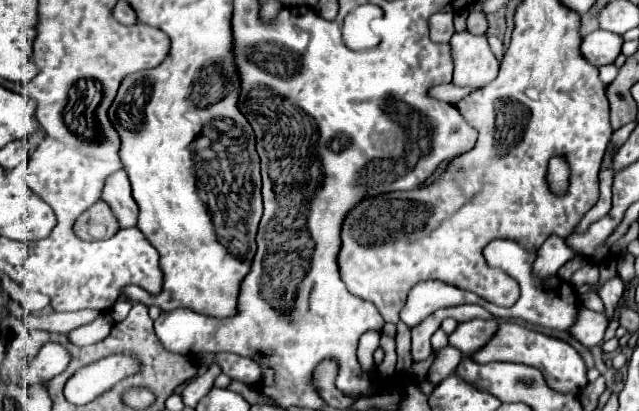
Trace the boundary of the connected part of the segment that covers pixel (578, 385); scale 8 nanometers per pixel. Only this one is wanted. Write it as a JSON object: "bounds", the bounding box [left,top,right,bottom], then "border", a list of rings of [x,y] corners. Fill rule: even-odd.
{"bounds":[472,321,586,395],"border":[[[498,321],[498,323],[500,323],[498,335],[482,351],[478,351],[478,355],[472,357],[474,361],[478,361],[478,363],[512,361],[512,363],[536,365],[542,369],[548,387],[562,395],[578,395],[586,387],[586,365],[574,347],[570,347],[568,343],[564,343],[560,339],[546,337],[542,333],[534,333],[518,323],[508,323],[508,321]]]}

